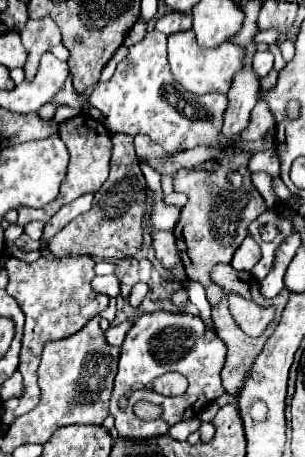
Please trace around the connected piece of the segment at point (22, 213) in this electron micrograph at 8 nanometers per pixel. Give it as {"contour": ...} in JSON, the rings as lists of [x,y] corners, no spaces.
{"contour":[[[86,114],[70,118],[70,120],[60,124],[60,138],[64,140],[64,144],[68,146],[68,152],[70,152],[70,170],[66,174],[66,180],[62,182],[60,194],[58,194],[56,202],[50,202],[44,208],[20,206],[18,208],[18,226],[26,226],[28,222],[34,222],[34,220],[48,222],[52,218],[52,214],[56,214],[64,204],[70,204],[72,200],[76,200],[84,192],[96,192],[104,184],[104,180],[108,178],[108,170],[110,170],[110,132],[98,120],[94,120]]]}

